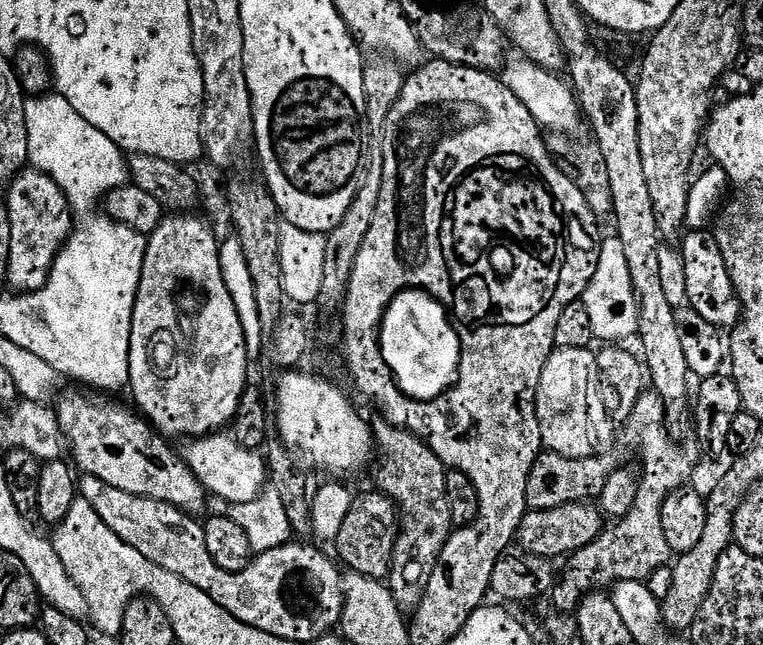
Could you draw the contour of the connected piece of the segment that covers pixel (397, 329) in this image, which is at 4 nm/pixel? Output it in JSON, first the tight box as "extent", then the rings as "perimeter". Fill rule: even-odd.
{"extent":[388,316,456,396],"perimeter":[[[388,316],[388,340],[400,336],[400,384],[412,396],[436,396],[456,364],[456,340],[444,324],[444,316]]]}

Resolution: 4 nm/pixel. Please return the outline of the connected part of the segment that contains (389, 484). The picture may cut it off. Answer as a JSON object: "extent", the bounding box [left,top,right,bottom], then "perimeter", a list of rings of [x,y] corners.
{"extent":[374,422,453,610],"perimeter":[[[383,422],[374,428],[374,444],[384,465],[376,472],[375,487],[396,503],[398,531],[386,585],[401,610],[416,609],[448,540],[453,539],[452,504],[448,501],[446,466],[419,437]]]}

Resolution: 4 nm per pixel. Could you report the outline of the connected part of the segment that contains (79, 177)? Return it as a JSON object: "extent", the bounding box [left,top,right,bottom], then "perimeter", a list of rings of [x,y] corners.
{"extent":[23,94,130,200],"perimeter":[[[40,94],[25,99],[23,105],[31,167],[52,179],[64,192],[66,200],[92,200],[92,196],[104,198],[129,183],[130,170],[126,165],[125,153],[121,152],[117,144],[110,142],[110,138],[106,138],[102,130],[94,130],[94,126],[90,126],[90,122],[86,122],[86,118],[82,118],[82,114],[78,114],[74,106],[66,102],[66,98],[58,94]]]}

